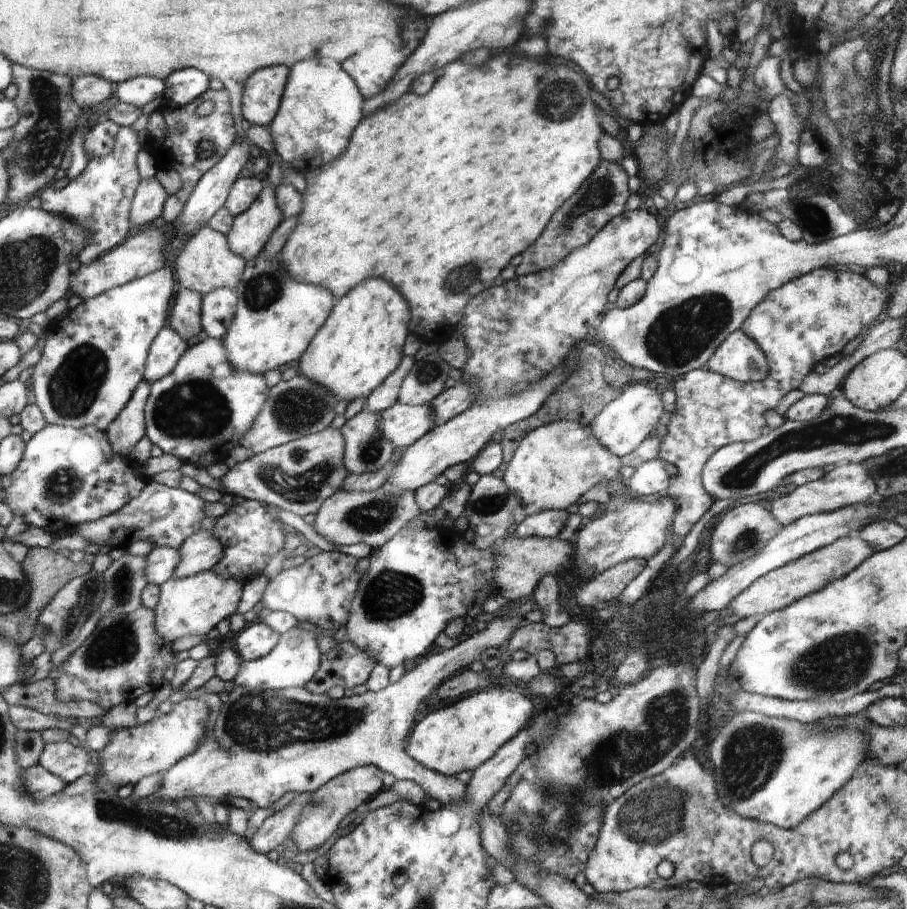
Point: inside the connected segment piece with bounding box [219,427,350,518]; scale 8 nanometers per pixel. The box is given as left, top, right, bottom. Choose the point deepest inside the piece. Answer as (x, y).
(298, 476)

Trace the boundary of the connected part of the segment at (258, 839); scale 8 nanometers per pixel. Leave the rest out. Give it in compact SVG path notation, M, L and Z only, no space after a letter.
M300 793L283 810L267 817L250 839L251 847L257 853L266 855L280 846L281 842L291 836L300 811L303 811L310 799L311 793Z

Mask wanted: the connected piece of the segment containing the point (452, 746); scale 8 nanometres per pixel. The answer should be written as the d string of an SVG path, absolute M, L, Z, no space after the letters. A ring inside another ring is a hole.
M504 686L480 689L424 716L414 724L406 754L428 770L454 777L464 770L476 770L528 724L531 714L540 705L522 694Z

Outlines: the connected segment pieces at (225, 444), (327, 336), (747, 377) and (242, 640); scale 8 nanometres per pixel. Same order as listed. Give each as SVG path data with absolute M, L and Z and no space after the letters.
M206 337L187 347L174 370L150 385L146 436L162 452L178 456L183 463L206 468L224 462L253 426L268 391L264 376L239 371L229 361L223 342Z
M382 278L365 280L335 301L330 316L299 358L300 373L325 386L338 400L350 403L356 398L368 398L369 394L398 368L399 362L405 356L403 348L410 333L410 319L409 304L394 285L384 282Z
M741 328L728 335L709 358L706 368L738 382L764 380L769 373L766 355Z
M260 620L249 624L236 635L238 654L244 661L253 661L266 656L279 641L280 635Z

